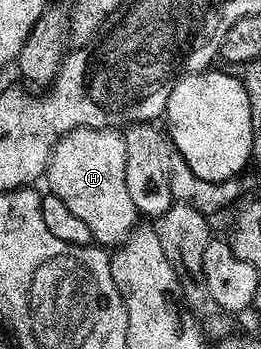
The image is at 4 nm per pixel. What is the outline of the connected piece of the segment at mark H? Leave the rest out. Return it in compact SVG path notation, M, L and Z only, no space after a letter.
M78 126L68 131L51 148L51 158L47 161L45 171L46 189L57 195L89 228L92 239L104 248L115 248L136 227L137 211L133 196L125 184L125 140L118 129L89 128Z

